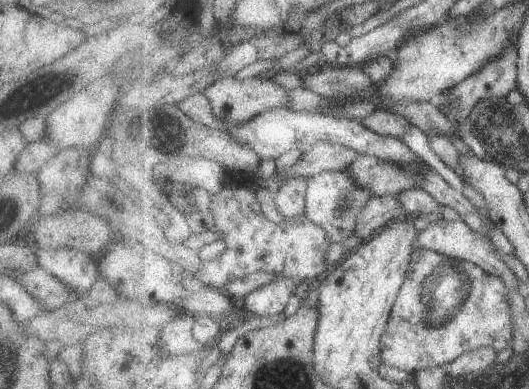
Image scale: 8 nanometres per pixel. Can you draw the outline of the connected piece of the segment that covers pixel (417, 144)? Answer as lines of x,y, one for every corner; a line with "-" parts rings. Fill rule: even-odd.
413,125
409,127
403,136
403,140
425,163
431,165
437,173
444,179
447,179
447,183
449,183
451,187
462,192
464,182
432,149
428,136
418,126

